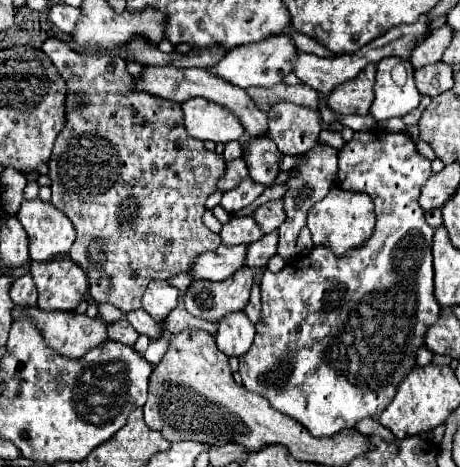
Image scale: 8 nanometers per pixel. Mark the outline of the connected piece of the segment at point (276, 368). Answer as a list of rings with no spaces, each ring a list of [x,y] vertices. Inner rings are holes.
[[[381,128],[355,132],[353,140],[339,152],[337,182],[339,182],[339,188],[343,188],[343,190],[365,190],[365,194],[371,196],[371,200],[375,202],[375,210],[377,210],[377,224],[375,224],[373,236],[361,248],[357,248],[355,252],[349,252],[343,258],[335,258],[329,248],[321,246],[321,248],[313,248],[307,256],[293,258],[283,270],[279,270],[275,274],[265,270],[265,274],[261,278],[261,302],[263,302],[261,320],[255,326],[257,334],[255,334],[255,340],[253,340],[249,352],[239,356],[239,372],[243,378],[243,386],[251,392],[265,396],[275,410],[279,410],[279,412],[291,416],[293,420],[297,420],[299,424],[303,424],[317,438],[333,436],[345,428],[351,428],[361,418],[379,416],[387,408],[387,404],[393,400],[395,390],[397,390],[399,382],[403,380],[403,376],[407,376],[407,372],[411,372],[415,368],[415,354],[423,346],[425,330],[439,318],[441,306],[437,304],[435,294],[433,294],[433,264],[431,264],[433,228],[425,222],[425,212],[419,206],[421,186],[427,182],[427,178],[431,174],[433,172],[431,172],[429,160],[417,150],[413,138],[409,138],[405,132],[387,132]]]

